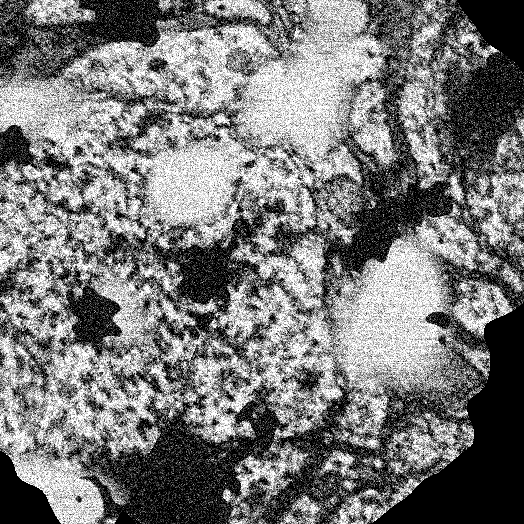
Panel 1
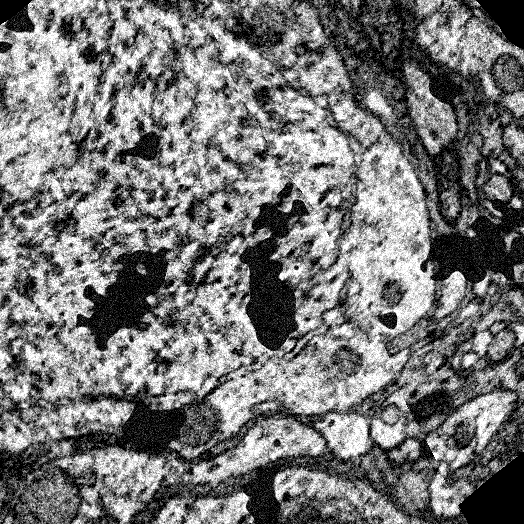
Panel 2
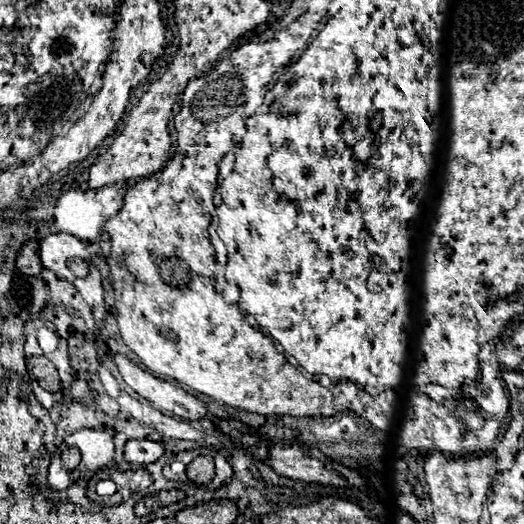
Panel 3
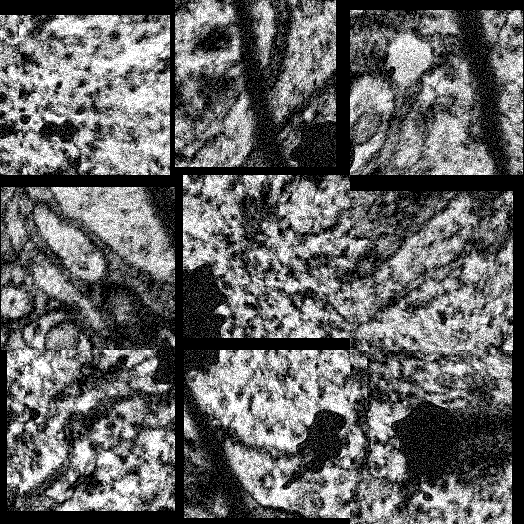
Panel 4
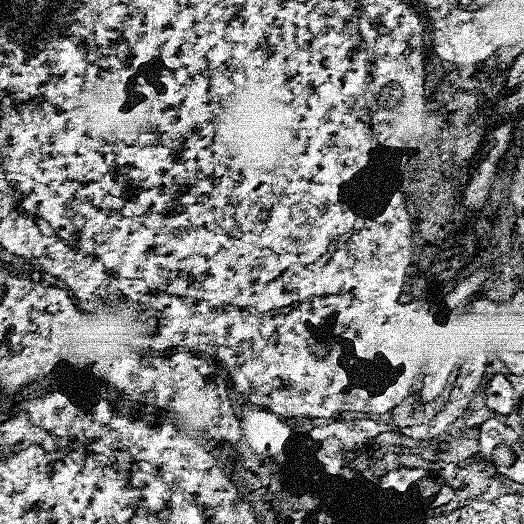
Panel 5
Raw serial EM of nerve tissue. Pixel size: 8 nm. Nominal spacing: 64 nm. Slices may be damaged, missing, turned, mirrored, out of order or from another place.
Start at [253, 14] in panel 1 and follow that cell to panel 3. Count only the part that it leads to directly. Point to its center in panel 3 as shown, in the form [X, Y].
[164, 393]

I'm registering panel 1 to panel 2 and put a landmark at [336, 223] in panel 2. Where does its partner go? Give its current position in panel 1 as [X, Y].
[179, 120]

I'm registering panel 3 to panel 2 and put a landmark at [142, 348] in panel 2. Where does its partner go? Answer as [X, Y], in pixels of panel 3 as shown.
[322, 107]

